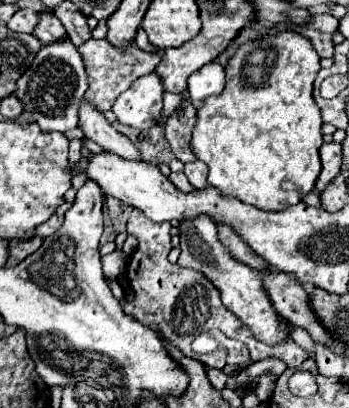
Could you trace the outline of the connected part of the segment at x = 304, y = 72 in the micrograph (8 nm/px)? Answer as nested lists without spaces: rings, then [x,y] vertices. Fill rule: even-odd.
[[[293,30],[277,32],[273,36],[265,36],[263,40],[241,44],[237,48],[237,52],[229,58],[225,66],[227,84],[223,92],[219,96],[209,96],[197,108],[197,122],[193,126],[191,150],[197,156],[197,160],[207,162],[211,186],[219,188],[227,196],[235,196],[241,202],[261,210],[283,210],[293,204],[299,204],[301,198],[315,188],[315,180],[321,172],[319,148],[323,144],[323,120],[313,100],[313,80],[321,70],[319,60],[321,58],[311,46],[311,42]],[[255,48],[273,48],[277,54],[267,80],[263,80],[263,84],[259,86],[249,84],[243,72],[247,54]]]

